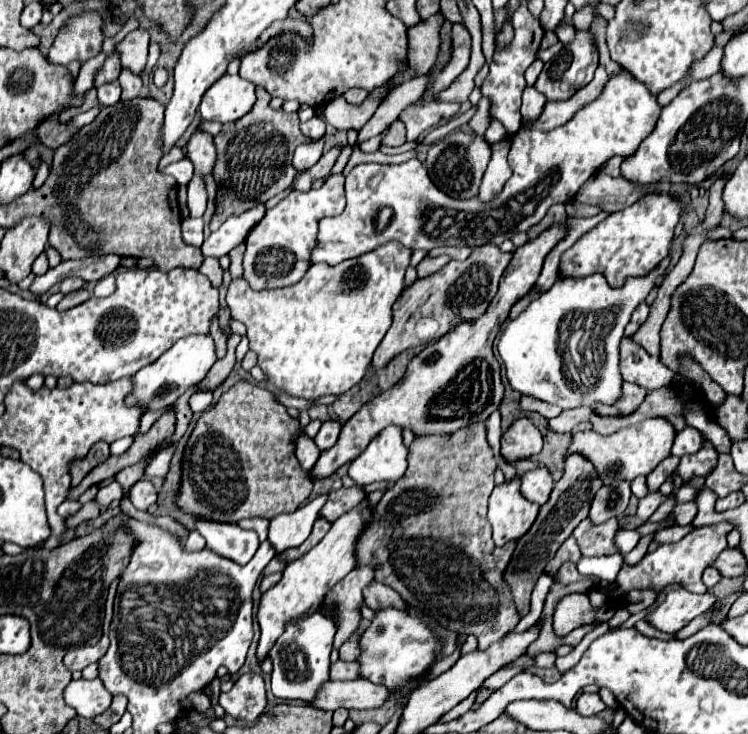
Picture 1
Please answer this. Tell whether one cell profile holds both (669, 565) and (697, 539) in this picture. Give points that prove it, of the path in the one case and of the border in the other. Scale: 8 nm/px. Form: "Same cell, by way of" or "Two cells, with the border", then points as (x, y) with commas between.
Same cell, by way of (681, 560)

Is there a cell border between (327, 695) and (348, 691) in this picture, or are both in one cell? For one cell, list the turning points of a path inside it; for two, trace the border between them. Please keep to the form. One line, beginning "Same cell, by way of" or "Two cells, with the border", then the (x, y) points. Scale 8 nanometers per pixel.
Same cell, by way of (337, 694)

